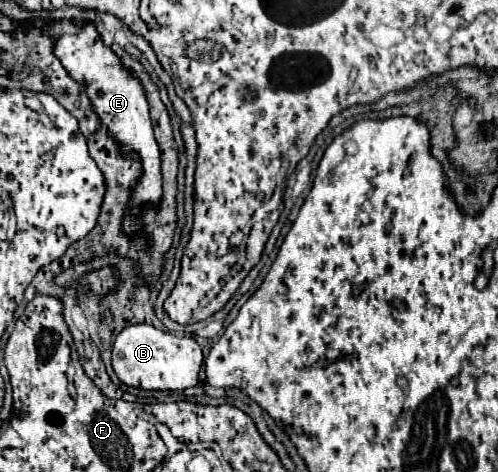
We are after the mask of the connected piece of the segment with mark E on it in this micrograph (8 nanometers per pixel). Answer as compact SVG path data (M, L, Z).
M68 20L62 22L54 22L46 34L56 36L56 48L54 54L60 58L62 66L68 70L68 74L72 78L76 78L78 82L84 82L88 88L88 96L94 104L96 114L100 116L102 124L108 128L108 132L122 144L122 150L134 150L138 152L142 166L144 166L144 174L140 178L140 182L134 186L132 190L132 210L130 214L124 218L124 230L128 234L138 232L140 230L140 222L136 220L140 206L144 202L152 202L158 204L160 196L162 196L162 174L160 174L160 150L158 144L154 140L154 132L152 132L152 122L150 122L150 114L148 114L148 102L144 96L144 88L140 84L138 78L134 78L118 60L118 56L106 48L102 44L102 40L98 38L98 32L92 24L86 24L82 28L74 26Z

